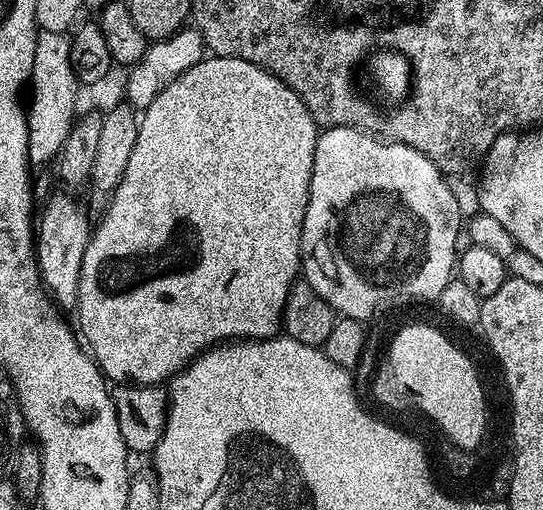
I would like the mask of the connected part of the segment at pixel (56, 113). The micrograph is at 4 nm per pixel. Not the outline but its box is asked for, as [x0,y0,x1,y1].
[26,31,81,166]

